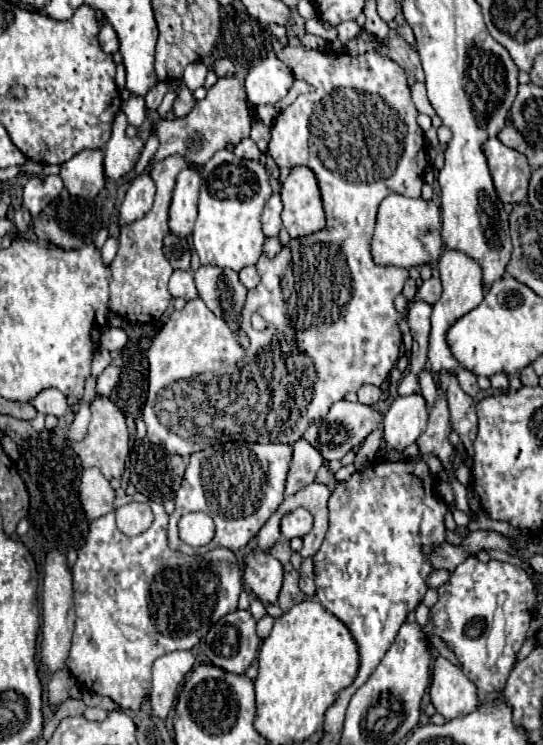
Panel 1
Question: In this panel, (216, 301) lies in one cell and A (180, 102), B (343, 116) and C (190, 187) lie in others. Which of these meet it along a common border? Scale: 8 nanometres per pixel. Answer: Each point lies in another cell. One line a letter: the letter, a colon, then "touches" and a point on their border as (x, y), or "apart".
A: apart
B: touches (218, 316)
C: apart

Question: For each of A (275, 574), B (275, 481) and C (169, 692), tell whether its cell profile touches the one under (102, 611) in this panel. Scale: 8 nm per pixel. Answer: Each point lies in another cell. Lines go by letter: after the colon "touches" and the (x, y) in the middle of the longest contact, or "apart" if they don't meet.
A: touches (242, 579)
B: touches (189, 553)
C: touches (158, 658)

